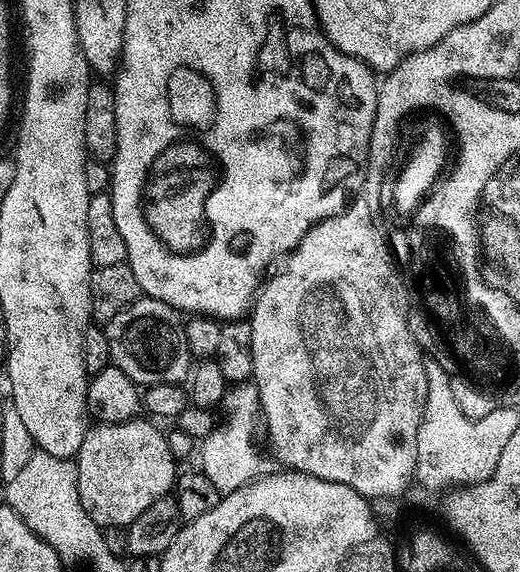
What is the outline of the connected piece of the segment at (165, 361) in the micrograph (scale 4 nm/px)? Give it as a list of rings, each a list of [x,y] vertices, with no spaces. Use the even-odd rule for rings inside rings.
[[[149,298],[135,300],[124,310],[120,310],[120,314],[116,314],[116,318],[112,318],[104,325],[113,367],[124,370],[124,374],[128,374],[128,378],[132,378],[139,386],[182,384],[192,372],[192,357],[188,342],[185,341],[185,328],[183,317],[164,302]]]

